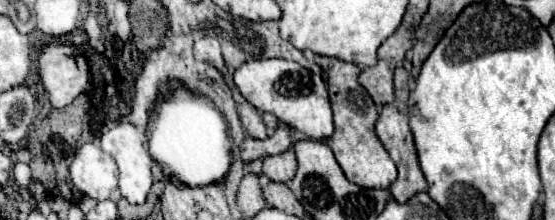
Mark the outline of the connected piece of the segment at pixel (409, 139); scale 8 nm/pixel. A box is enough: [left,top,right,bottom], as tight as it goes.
[375,68,427,204]

